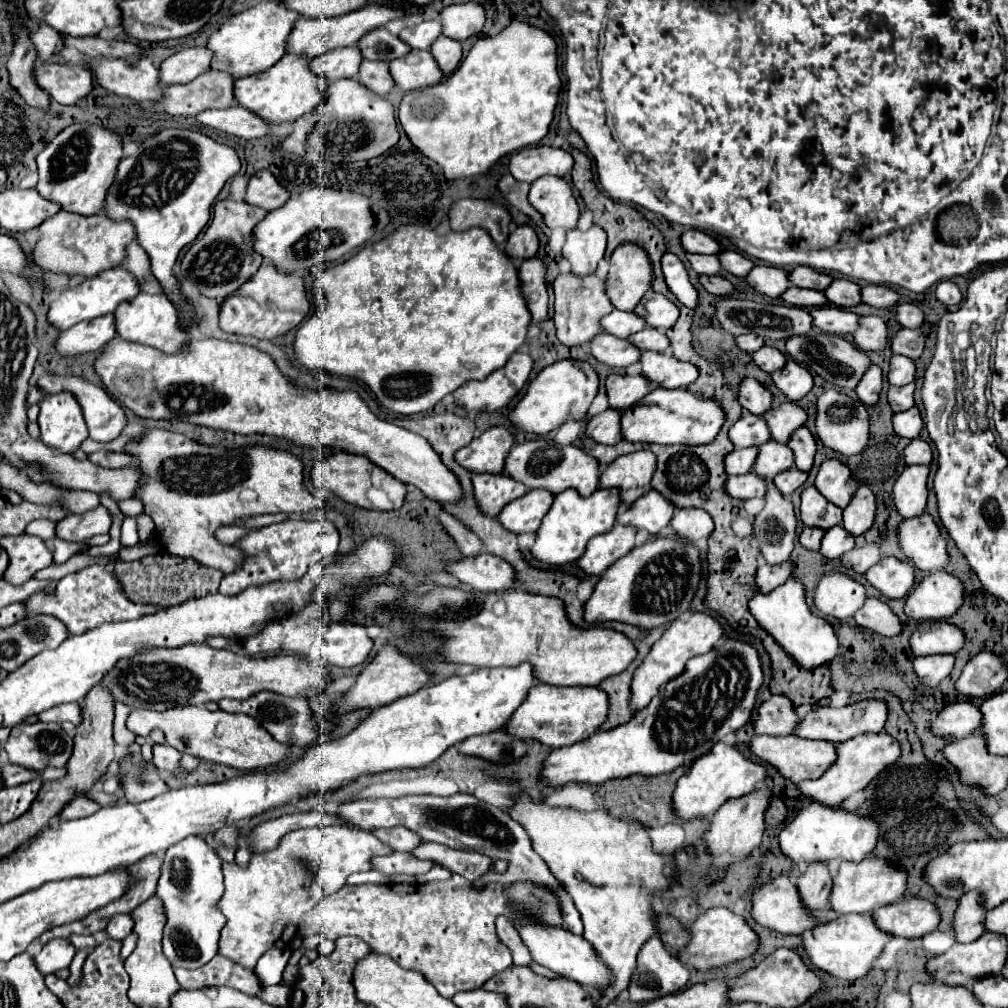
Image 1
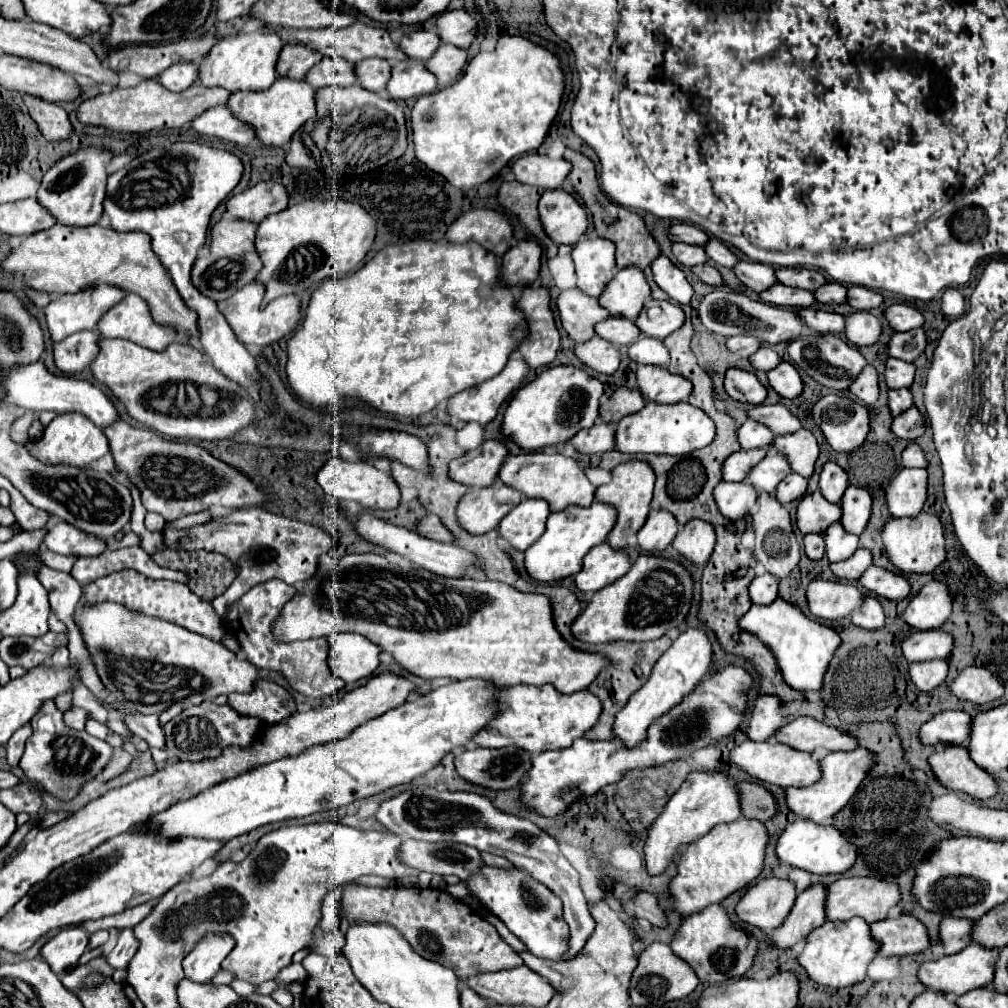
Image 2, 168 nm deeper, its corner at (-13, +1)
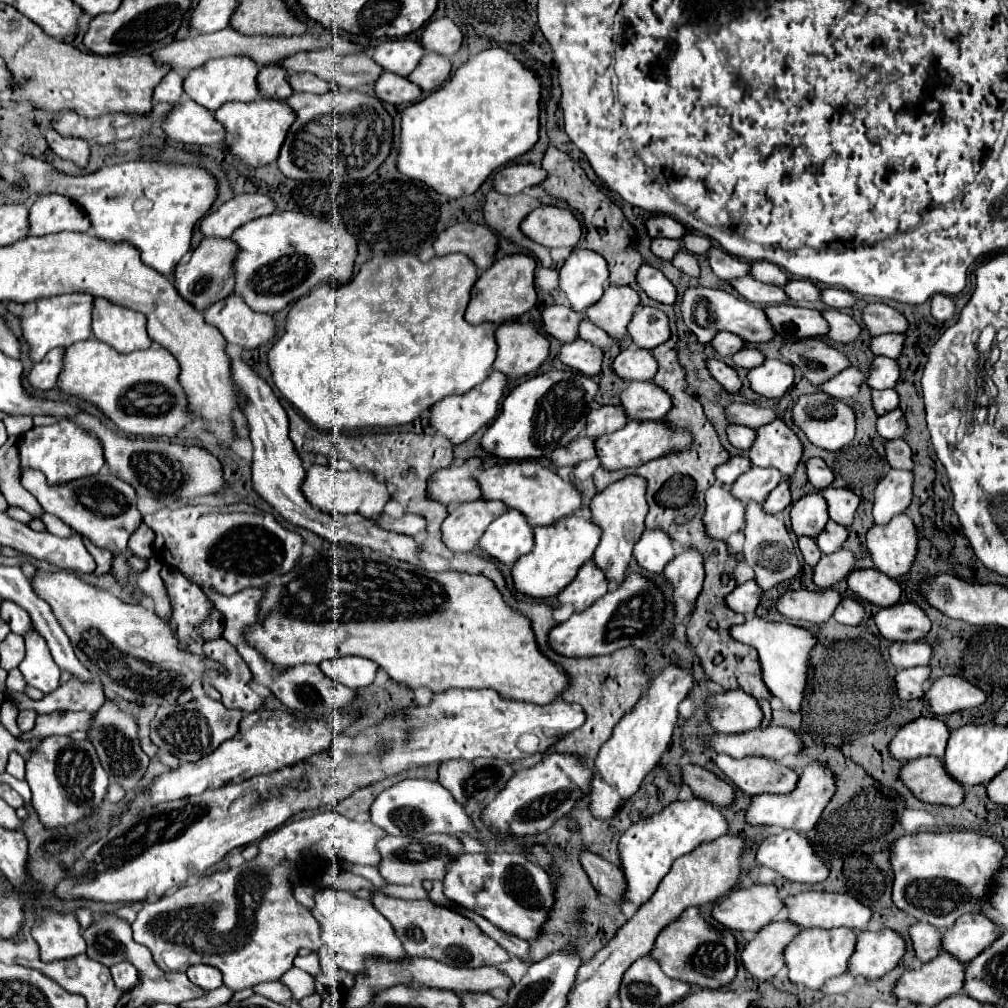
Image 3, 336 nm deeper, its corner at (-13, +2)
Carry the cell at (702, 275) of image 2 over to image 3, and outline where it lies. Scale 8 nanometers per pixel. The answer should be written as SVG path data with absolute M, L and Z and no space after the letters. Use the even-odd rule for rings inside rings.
M683 251L683 253L677 253L677 257L671 261L679 271L683 271L683 273L687 273L689 277L699 277L699 273L701 273L701 269L699 269L699 261L697 261L697 257L693 255L693 253L689 253L689 251Z

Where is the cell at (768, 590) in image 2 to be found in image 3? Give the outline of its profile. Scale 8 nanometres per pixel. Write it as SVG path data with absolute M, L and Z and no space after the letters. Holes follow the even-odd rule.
M747 581L743 585L739 585L737 589L733 589L729 595L727 595L727 605L737 611L737 613L743 613L747 617L753 617L755 615L755 609L761 601L761 587L757 585L757 581Z

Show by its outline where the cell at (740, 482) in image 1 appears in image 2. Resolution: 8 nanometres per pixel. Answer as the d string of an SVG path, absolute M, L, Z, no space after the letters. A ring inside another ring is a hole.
M721 482L713 490L713 498L719 512L729 522L741 520L757 504L757 492L749 486L749 482Z

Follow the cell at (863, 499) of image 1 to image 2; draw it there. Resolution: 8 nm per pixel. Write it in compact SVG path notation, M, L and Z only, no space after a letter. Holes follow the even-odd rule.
M849 486L839 502L841 506L841 524L847 532L851 534L861 534L869 522L869 514L871 514L871 494L863 488L857 486Z

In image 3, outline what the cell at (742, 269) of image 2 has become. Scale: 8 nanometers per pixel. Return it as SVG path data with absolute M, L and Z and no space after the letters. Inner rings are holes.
M713 247L711 253L709 253L709 263L711 263L711 269L713 273L719 277L719 279L725 279L725 281L731 281L735 277L745 277L749 275L749 263L743 261L743 259L737 259L737 257L731 257L729 253L725 253L723 249L719 247Z

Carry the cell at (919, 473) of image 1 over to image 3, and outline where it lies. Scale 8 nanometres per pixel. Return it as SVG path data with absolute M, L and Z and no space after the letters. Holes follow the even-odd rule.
M891 469L875 487L873 497L875 523L889 523L897 513L903 513L913 501L913 473Z

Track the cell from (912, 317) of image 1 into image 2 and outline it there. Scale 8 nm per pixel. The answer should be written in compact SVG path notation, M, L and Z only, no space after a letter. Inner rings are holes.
M893 304L893 306L889 306L883 312L883 316L887 318L889 326L895 332L907 332L907 330L923 326L923 316L915 308L905 306L905 304Z

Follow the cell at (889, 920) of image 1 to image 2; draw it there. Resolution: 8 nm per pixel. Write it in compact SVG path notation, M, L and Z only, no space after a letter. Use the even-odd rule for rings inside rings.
M907 914L899 918L885 918L871 924L871 936L879 944L879 956L907 956L917 954L929 946L925 926Z

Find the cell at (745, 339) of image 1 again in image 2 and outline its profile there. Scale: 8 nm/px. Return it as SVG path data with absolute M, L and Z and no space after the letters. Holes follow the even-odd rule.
M731 336L731 338L727 338L725 344L733 354L737 354L741 358L749 358L761 346L761 342L757 342L757 338L753 338L753 336Z

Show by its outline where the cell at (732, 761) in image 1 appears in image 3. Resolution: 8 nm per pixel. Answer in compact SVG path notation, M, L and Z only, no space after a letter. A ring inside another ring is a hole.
M697 797L691 801L673 801L661 813L631 825L619 839L621 867L627 877L627 893L623 899L637 905L649 901L677 857L691 853L699 843L711 841L721 833L727 833L727 819L713 803Z

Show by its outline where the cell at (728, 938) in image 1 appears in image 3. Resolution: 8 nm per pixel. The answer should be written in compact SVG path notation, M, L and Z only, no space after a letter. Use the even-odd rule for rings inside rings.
M689 907L683 915L669 923L657 937L653 957L661 963L661 969L673 977L691 985L707 989L721 989L737 973L737 939L729 929L717 929L703 919L697 907Z

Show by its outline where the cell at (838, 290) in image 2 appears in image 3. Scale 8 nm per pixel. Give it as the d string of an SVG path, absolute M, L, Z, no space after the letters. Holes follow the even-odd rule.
M793 279L785 285L785 293L793 301L819 301L821 299L821 289L807 279Z

